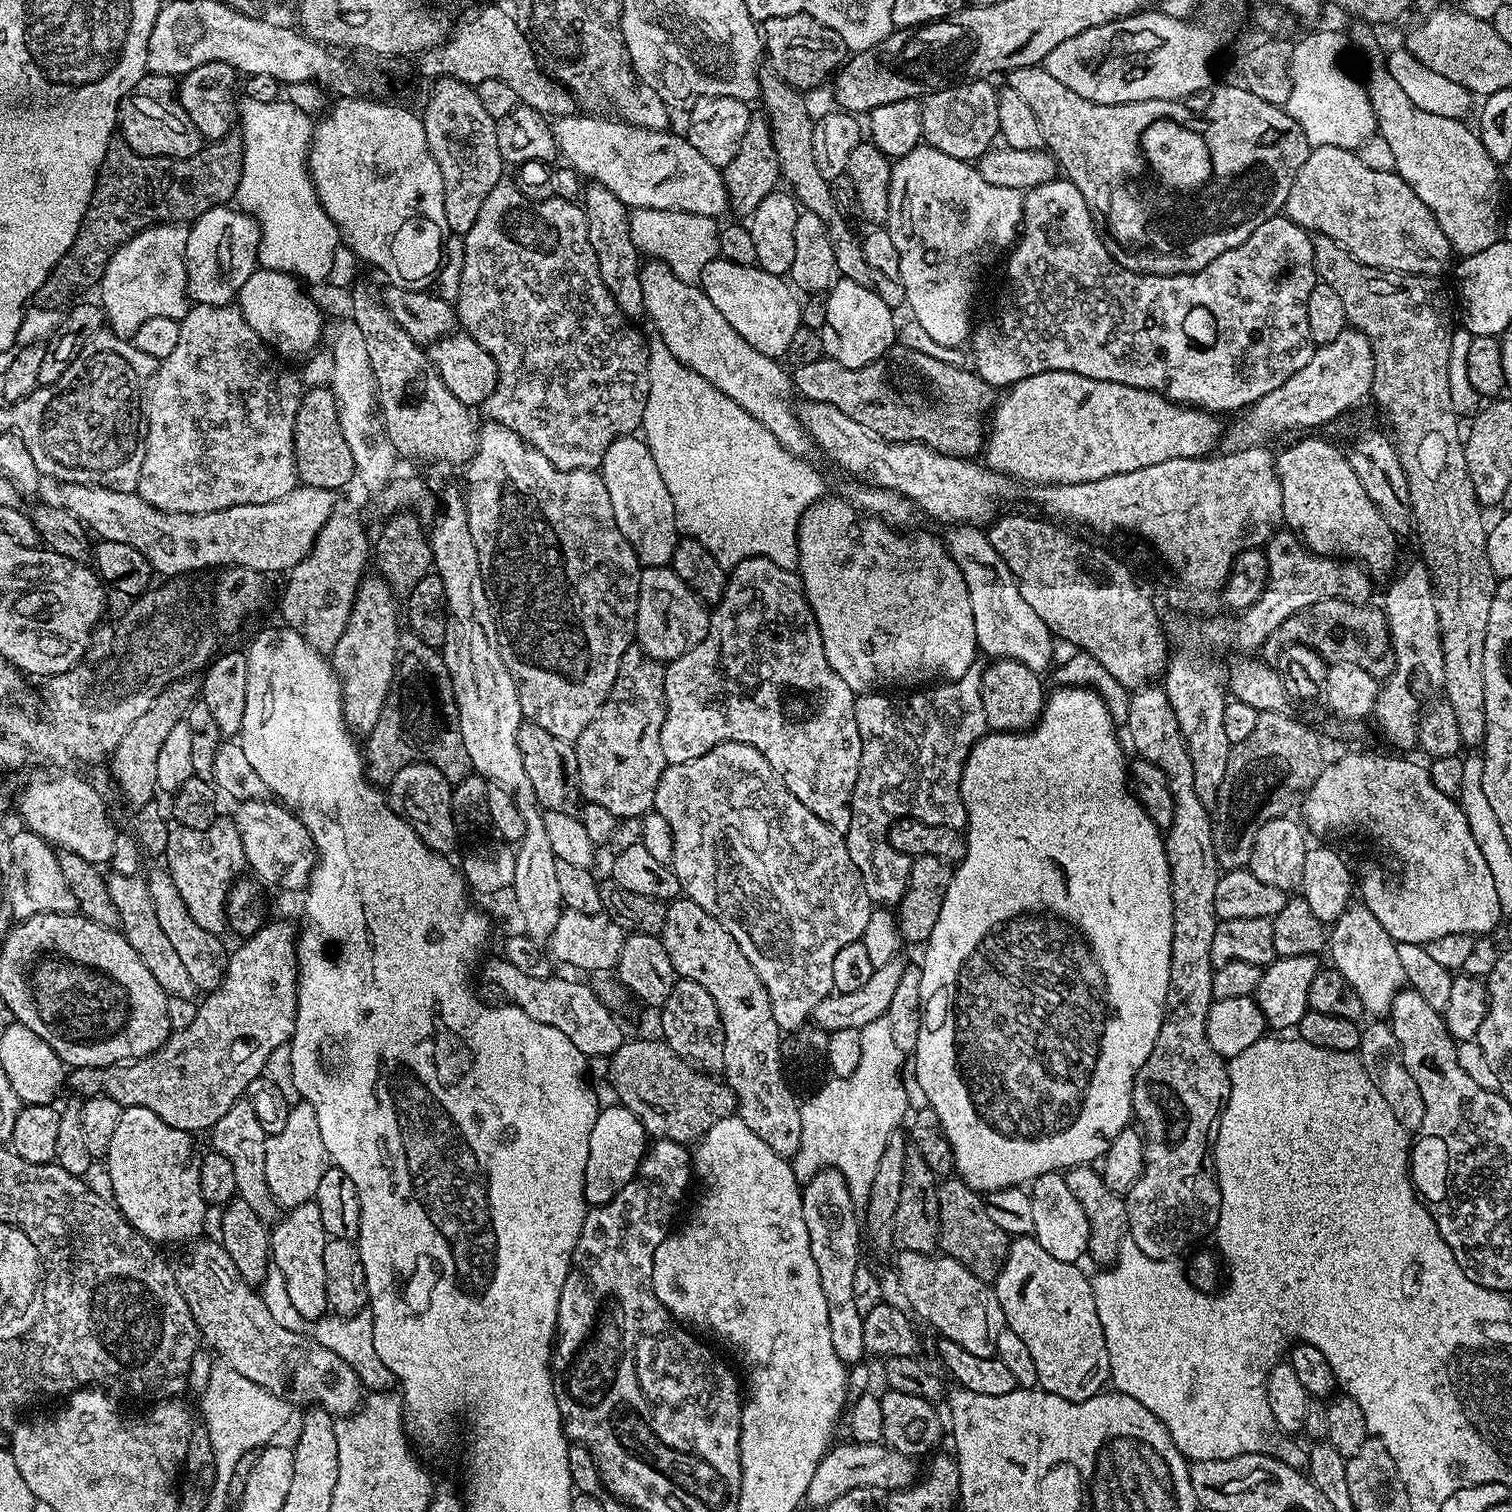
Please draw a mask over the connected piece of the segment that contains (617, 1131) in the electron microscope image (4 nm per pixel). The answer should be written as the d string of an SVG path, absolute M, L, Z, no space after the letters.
M618 1103L613 1108L601 1108L594 1122L594 1130L590 1130L590 1158L586 1158L586 1174L584 1175L584 1198L589 1205L608 1204L636 1176L640 1161L646 1151L646 1133L639 1118L632 1111Z

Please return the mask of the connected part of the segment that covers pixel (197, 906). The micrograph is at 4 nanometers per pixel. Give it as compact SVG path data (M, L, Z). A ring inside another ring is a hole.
M217 818L206 830L190 830L188 824L169 823L164 856L168 860L166 870L174 878L174 886L178 886L182 902L186 902L190 918L194 918L202 930L223 933L228 892L248 868L246 850L242 850L242 838L236 829L235 819Z

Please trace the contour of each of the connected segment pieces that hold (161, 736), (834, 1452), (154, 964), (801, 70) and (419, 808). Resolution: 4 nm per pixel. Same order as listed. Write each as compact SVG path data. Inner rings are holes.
M195 675L185 676L184 679L176 680L170 686L166 686L166 690L158 694L150 710L146 710L146 714L142 714L142 718L138 718L138 722L134 722L130 730L126 730L122 742L118 742L118 746L112 752L110 780L113 785L116 783L121 798L129 804L130 809L137 810L146 806L157 795L158 750L162 750L162 742L166 742L170 730L187 717L189 708L200 696L200 686L201 681Z
M883 1442L878 1444L847 1443L840 1445L837 1443L829 1447L824 1457L820 1459L818 1470L814 1470L814 1478L810 1478L810 1486L804 1495L807 1507L822 1510L827 1504L834 1502L834 1498L846 1494L846 1490L858 1490L859 1488L899 1490L910 1488L917 1483L917 1461L913 1457L889 1448Z
M112 874L107 877L106 881L110 902L114 902L114 910L120 919L119 927L130 942L130 946L134 946L138 958L146 962L146 970L154 974L158 986L162 986L162 990L169 996L192 1000L198 990L194 982L190 982L190 974L186 974L186 965L178 959L174 945L170 943L170 938L166 938L162 925L158 923L158 914L154 914L154 902L150 898L147 879L139 875L117 876Z
M805 12L789 16L775 16L762 24L762 44L766 49L766 60L771 71L781 76L793 88L807 90L816 88L824 79L831 77L846 59L842 38L834 30L822 26Z
M429 764L402 766L386 788L392 809L407 820L425 846L441 854L452 854L456 848L458 825L452 817L452 790L453 785L448 783L442 770Z

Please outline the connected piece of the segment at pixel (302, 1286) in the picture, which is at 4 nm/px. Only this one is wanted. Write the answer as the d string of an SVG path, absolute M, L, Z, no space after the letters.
M314 1202L299 1204L296 1208L287 1209L280 1221L275 1221L270 1232L270 1260L275 1268L282 1270L282 1278L286 1278L286 1294L290 1294L290 1302L302 1314L305 1321L319 1320L329 1311L326 1294L326 1270L322 1266L322 1250L326 1250L329 1234L322 1226L322 1214Z

